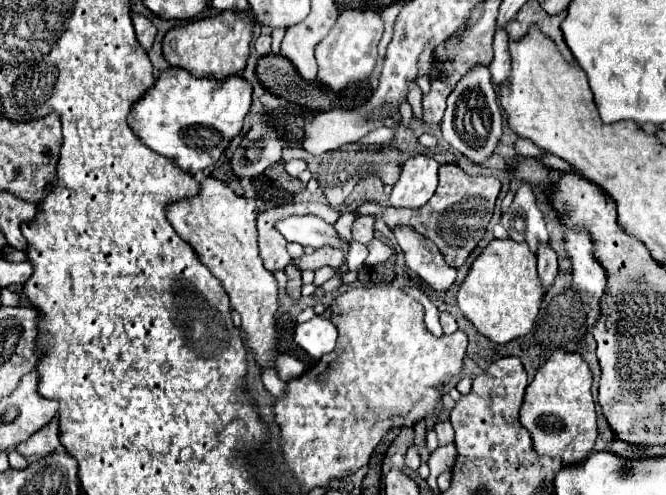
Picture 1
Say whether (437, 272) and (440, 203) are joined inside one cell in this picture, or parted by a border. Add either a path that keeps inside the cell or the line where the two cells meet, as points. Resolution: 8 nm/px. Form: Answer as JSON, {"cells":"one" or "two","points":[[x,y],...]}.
{"cells":"two","points":[[392,229],[402,226],[412,228],[412,231],[433,241],[445,262],[457,269]]}

